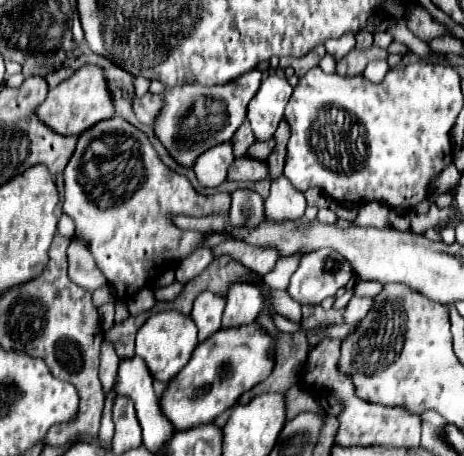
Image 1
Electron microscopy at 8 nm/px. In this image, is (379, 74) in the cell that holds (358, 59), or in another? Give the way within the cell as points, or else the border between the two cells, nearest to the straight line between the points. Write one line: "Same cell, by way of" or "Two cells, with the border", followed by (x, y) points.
Two cells, with the border (362, 75), (362, 73), (365, 71), (365, 68), (372, 61), (387, 59)

